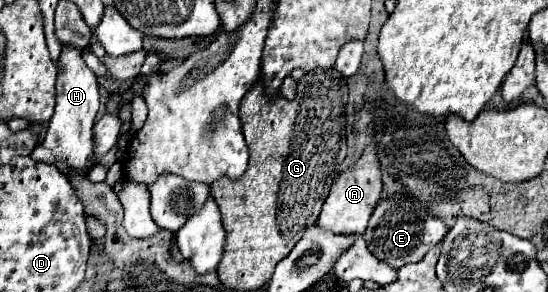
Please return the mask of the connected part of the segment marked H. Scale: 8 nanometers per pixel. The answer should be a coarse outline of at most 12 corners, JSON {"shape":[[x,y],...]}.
{"shape":[[64,47],[56,109],[32,159],[88,175],[96,75]]}

